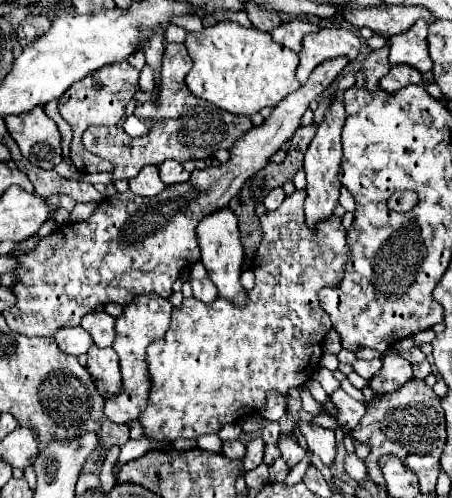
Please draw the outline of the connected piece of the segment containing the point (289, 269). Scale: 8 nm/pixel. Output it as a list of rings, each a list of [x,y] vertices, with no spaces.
[[[295,191],[291,197],[285,197],[285,201],[281,203],[279,209],[275,211],[267,211],[267,215],[261,217],[261,227],[263,227],[263,241],[261,245],[257,247],[257,257],[255,257],[255,275],[257,275],[257,281],[255,281],[255,287],[249,291],[249,305],[245,309],[237,309],[231,305],[231,301],[227,299],[217,299],[213,301],[211,305],[205,305],[193,297],[189,299],[183,299],[183,303],[179,307],[173,307],[173,315],[171,315],[171,327],[169,331],[165,333],[165,339],[163,341],[155,341],[149,345],[147,349],[147,363],[149,363],[149,377],[151,377],[151,391],[149,391],[149,401],[147,401],[147,409],[137,417],[137,421],[143,425],[143,435],[147,439],[153,439],[153,441],[167,441],[167,443],[173,443],[175,439],[179,437],[185,437],[185,439],[197,439],[201,435],[207,435],[207,433],[217,433],[223,425],[227,423],[235,423],[239,417],[247,415],[247,413],[253,413],[253,411],[261,411],[265,407],[265,401],[267,401],[267,393],[269,391],[277,391],[277,393],[283,393],[287,395],[289,389],[293,387],[301,387],[305,385],[313,375],[315,371],[319,369],[319,361],[321,361],[321,355],[323,355],[323,339],[327,335],[327,331],[331,329],[331,321],[327,317],[327,313],[323,309],[319,309],[319,299],[317,299],[317,293],[319,289],[323,287],[335,287],[343,281],[345,277],[345,263],[351,259],[351,247],[347,245],[347,229],[343,227],[341,223],[341,217],[331,217],[327,219],[325,223],[319,225],[317,231],[311,231],[307,229],[305,225],[305,213],[303,213],[303,201],[305,201],[305,191]]]

